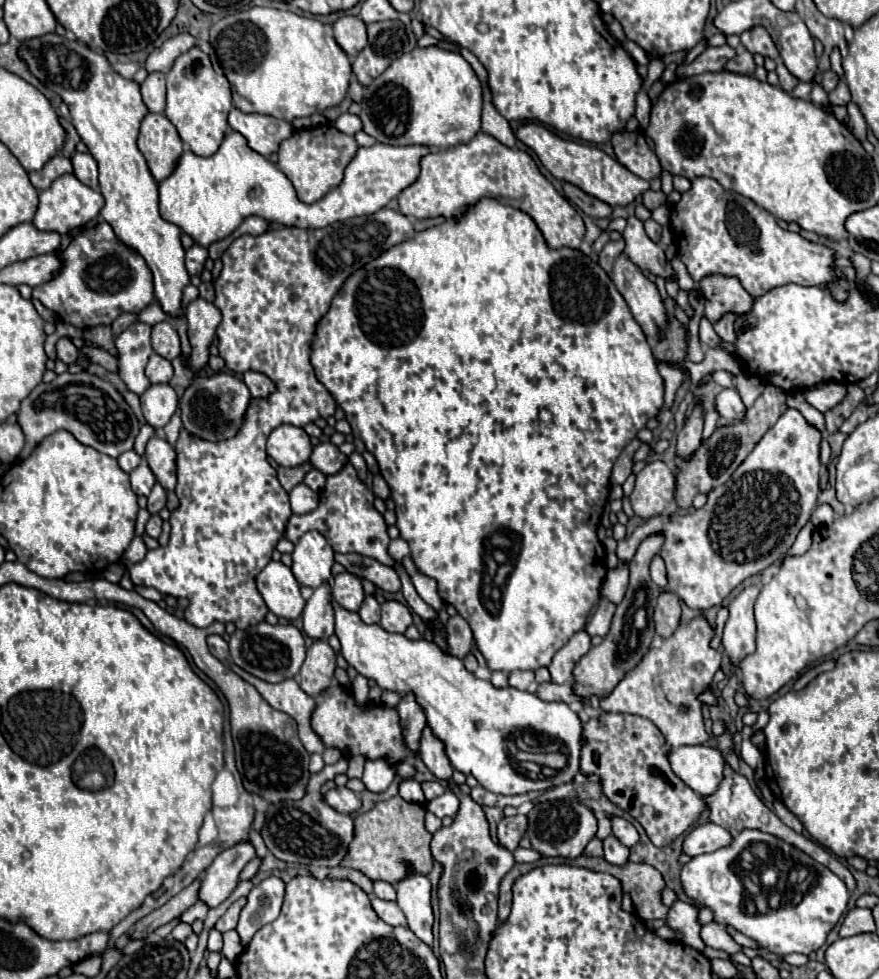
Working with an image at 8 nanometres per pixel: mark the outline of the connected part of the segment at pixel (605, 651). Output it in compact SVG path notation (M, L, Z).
M649 536L641 542L641 546L637 548L635 558L629 564L629 586L625 592L623 602L617 606L613 622L611 622L611 630L607 632L607 636L603 638L603 642L599 646L593 646L575 666L573 676L577 680L577 688L575 692L581 696L607 696L617 682L629 672L633 670L641 658L647 654L651 640L655 636L655 624L653 624L653 596L649 590L651 584L651 576L649 576L649 564L653 560L653 556L659 554L663 544L663 536Z

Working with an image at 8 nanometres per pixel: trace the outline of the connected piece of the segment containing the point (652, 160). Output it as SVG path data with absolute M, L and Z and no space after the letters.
M617 132L611 138L617 160L635 176L653 180L661 178L661 164L655 152L647 146L641 132Z

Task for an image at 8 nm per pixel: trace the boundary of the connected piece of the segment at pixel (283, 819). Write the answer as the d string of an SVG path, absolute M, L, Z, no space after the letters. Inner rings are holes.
M341 758L333 766L325 766L321 772L313 774L307 786L307 796L299 802L287 800L281 804L269 804L265 826L261 830L261 836L269 848L269 852L291 864L303 864L303 866L339 866L341 860L347 856L347 848L353 840L353 818L349 814L341 814L333 810L327 802L321 800L321 784L335 780L337 774L345 774L348 768L348 760Z

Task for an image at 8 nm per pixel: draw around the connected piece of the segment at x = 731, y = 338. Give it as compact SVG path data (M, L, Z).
M727 314L727 316L723 316L721 322L717 322L713 326L715 332L721 336L721 340L727 342L727 344L735 344L735 340L737 340L737 336L735 336L735 324L733 322L735 322L735 316Z

